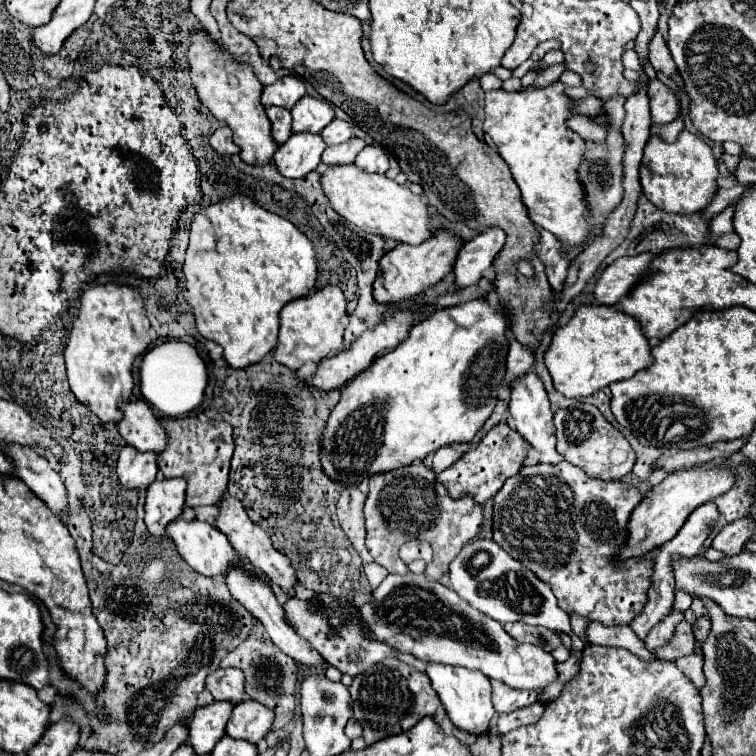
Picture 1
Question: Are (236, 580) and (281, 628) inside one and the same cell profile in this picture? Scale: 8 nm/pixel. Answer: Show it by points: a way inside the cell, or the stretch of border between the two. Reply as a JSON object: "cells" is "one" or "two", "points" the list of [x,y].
{"cells":"one","points":[[275,629]]}

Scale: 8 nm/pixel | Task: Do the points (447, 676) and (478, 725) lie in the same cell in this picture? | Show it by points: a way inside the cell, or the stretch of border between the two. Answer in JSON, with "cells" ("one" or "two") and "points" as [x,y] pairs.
{"cells":"one","points":[[479,714]]}

